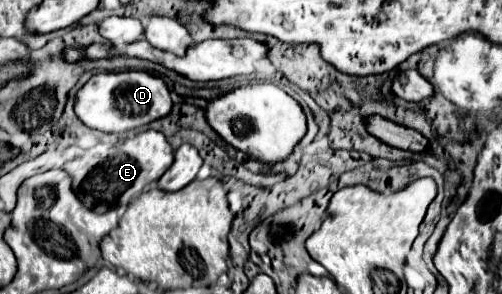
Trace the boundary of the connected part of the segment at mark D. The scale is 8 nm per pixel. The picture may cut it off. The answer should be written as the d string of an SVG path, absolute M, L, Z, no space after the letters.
M123 71L123 73L97 73L93 75L75 97L77 119L103 133L123 133L149 125L155 119L165 117L173 107L171 95L163 79L145 71Z

